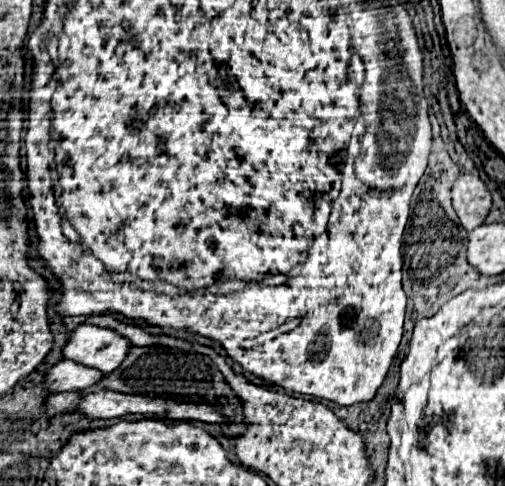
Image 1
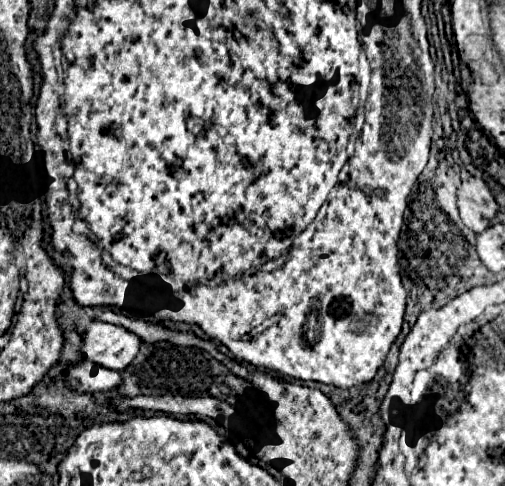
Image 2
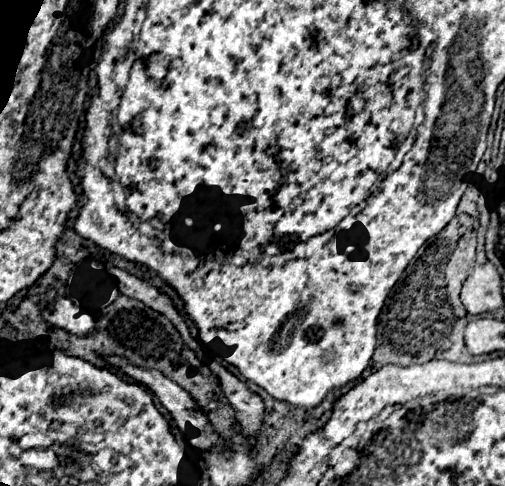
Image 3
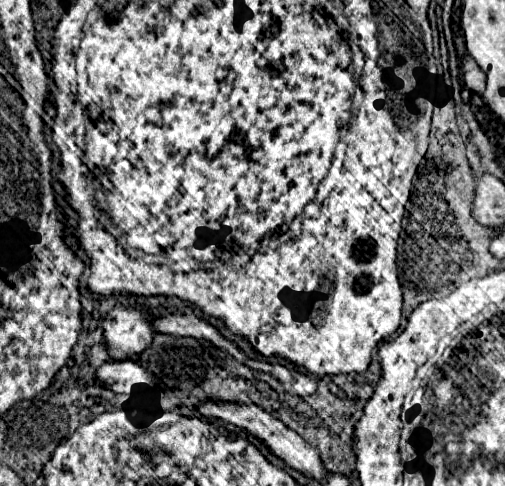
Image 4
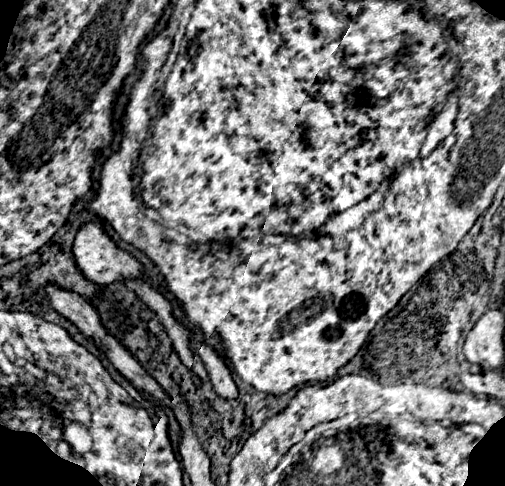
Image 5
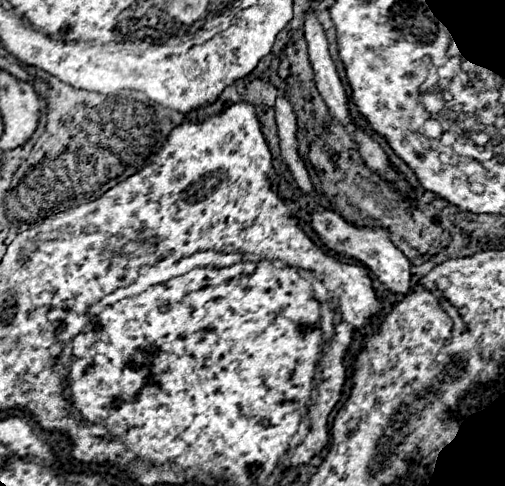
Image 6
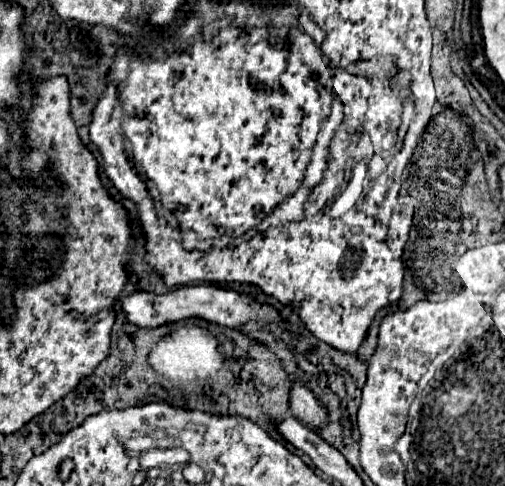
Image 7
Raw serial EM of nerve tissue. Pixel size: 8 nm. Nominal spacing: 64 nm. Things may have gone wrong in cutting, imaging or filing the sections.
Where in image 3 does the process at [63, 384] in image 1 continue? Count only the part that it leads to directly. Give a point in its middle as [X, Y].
[63, 315]

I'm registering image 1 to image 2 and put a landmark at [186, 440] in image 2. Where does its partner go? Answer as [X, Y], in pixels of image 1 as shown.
[182, 441]

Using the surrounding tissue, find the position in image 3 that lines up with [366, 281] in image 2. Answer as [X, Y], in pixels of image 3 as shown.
[345, 319]

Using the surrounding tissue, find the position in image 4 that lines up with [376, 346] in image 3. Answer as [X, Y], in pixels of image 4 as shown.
[405, 294]

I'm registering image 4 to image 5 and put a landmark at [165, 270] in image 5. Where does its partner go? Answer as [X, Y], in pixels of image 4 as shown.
[201, 292]

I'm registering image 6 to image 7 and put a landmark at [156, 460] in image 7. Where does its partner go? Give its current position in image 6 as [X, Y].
[454, 148]

